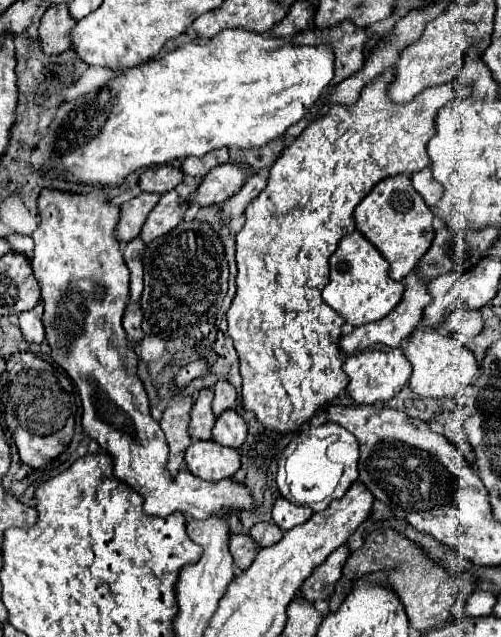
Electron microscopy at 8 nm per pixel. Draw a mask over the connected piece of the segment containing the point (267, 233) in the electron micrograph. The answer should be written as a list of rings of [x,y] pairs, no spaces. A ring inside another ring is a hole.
[[[390,67],[388,71],[384,71],[382,75],[378,75],[372,83],[366,83],[366,87],[362,87],[362,95],[358,99],[358,103],[354,103],[350,109],[348,107],[330,107],[328,113],[320,115],[316,121],[312,121],[306,131],[296,137],[290,145],[284,147],[282,155],[274,161],[272,169],[270,169],[270,177],[268,177],[268,185],[264,187],[264,191],[250,201],[250,205],[246,207],[246,223],[240,229],[240,233],[236,235],[236,261],[238,261],[238,277],[236,277],[236,297],[226,313],[226,321],[228,321],[228,335],[234,341],[234,349],[240,357],[240,375],[242,375],[242,399],[244,399],[244,409],[252,411],[256,415],[256,419],[264,425],[264,427],[272,427],[278,433],[288,433],[288,431],[298,431],[300,425],[304,425],[306,421],[310,421],[310,417],[328,401],[336,399],[344,389],[346,389],[346,375],[342,371],[342,355],[338,349],[338,341],[340,341],[340,327],[344,325],[344,319],[340,315],[336,315],[336,311],[332,311],[320,297],[324,285],[330,279],[330,269],[328,269],[328,259],[330,255],[336,251],[338,241],[352,233],[356,229],[356,223],[352,219],[354,207],[372,191],[372,187],[376,183],[380,183],[386,177],[392,175],[412,175],[416,171],[422,171],[424,167],[430,165],[428,153],[426,153],[426,143],[428,139],[434,135],[434,119],[438,109],[448,103],[454,97],[468,97],[470,95],[470,87],[466,83],[460,83],[460,79],[454,79],[452,83],[444,83],[444,87],[428,87],[428,91],[422,91],[420,95],[416,95],[416,99],[412,99],[412,103],[392,103],[392,99],[388,99],[388,87],[394,79],[394,67]]]

